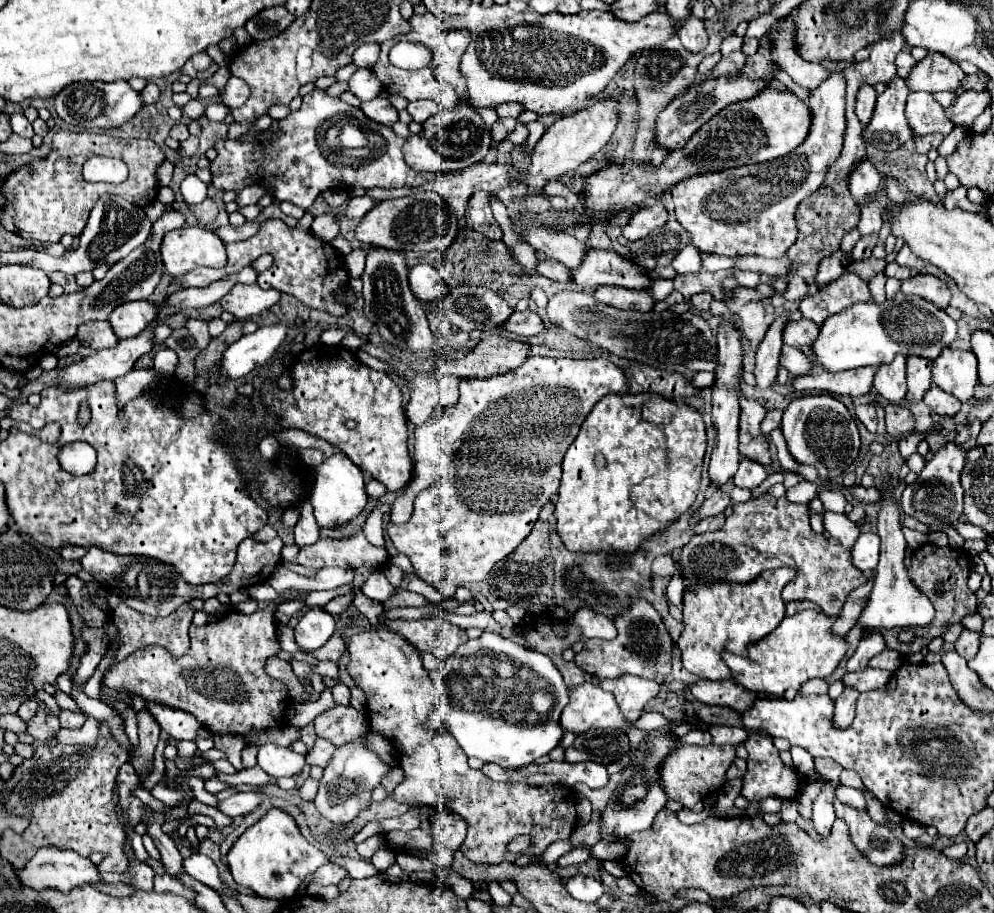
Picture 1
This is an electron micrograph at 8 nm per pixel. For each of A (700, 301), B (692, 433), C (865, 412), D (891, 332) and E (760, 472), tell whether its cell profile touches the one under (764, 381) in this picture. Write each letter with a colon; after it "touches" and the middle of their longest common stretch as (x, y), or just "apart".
A: apart
B: apart
C: apart
D: apart
E: apart

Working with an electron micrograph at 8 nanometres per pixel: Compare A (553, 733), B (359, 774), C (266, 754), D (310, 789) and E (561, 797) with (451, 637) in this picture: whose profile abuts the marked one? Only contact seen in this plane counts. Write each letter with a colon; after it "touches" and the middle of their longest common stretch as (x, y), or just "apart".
A: touches (457, 648)
B: apart
C: apart
D: apart
E: touches (402, 636)

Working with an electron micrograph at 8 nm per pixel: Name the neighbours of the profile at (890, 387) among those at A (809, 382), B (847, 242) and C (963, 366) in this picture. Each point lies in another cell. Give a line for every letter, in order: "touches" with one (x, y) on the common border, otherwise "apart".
A: touches (873, 378)
B: apart
C: apart

